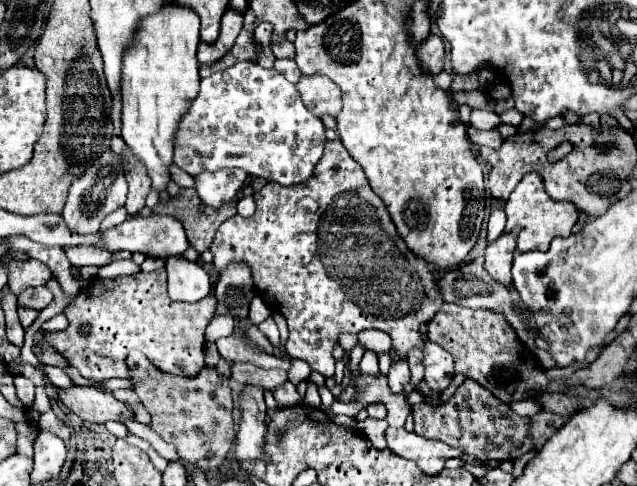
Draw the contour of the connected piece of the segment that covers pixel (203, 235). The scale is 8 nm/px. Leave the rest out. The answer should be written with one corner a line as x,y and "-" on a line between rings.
182,188
180,196
170,198
166,204
158,202
152,208
154,214
168,214
174,216
176,220
182,222
188,242
192,248
196,248
198,252
204,252
210,248
210,242
216,234
216,230
220,228
220,224
224,220
228,220
230,216
236,214
236,204
224,204
224,208
208,208
204,206
194,188

